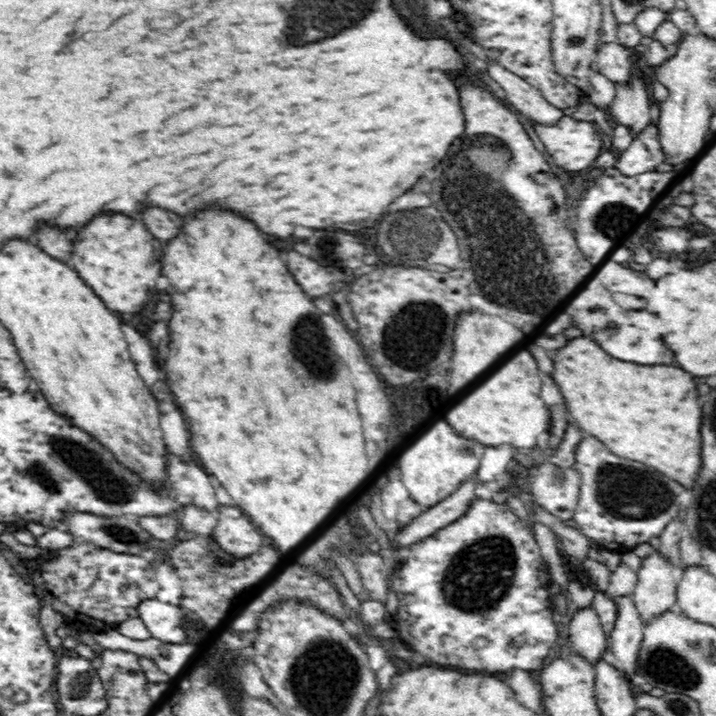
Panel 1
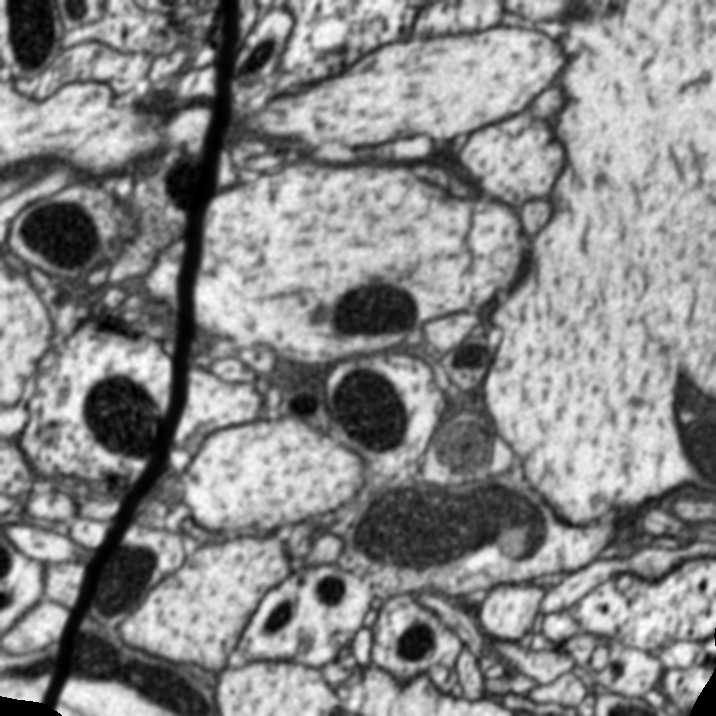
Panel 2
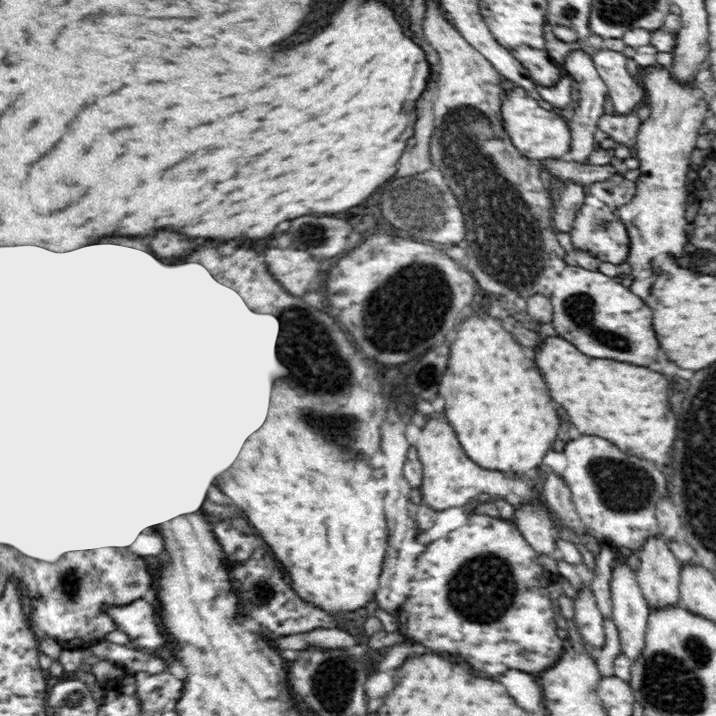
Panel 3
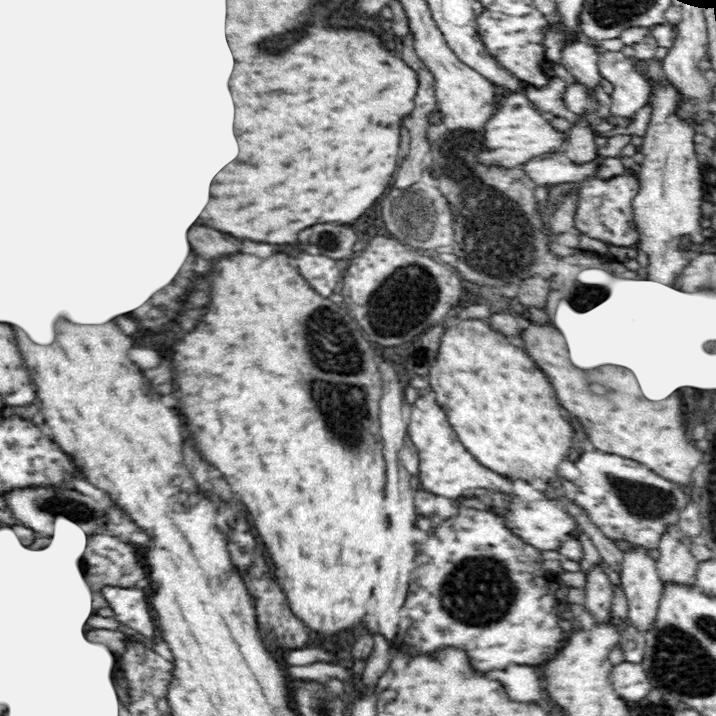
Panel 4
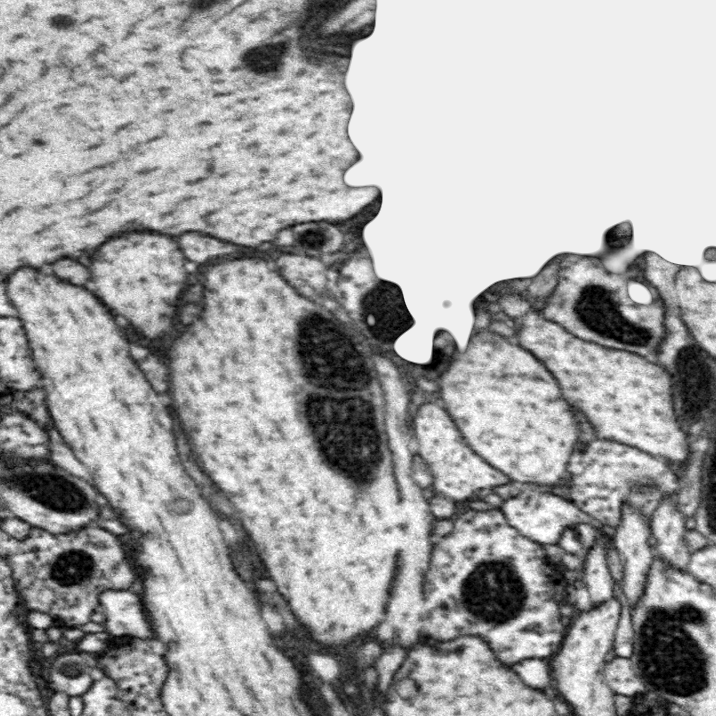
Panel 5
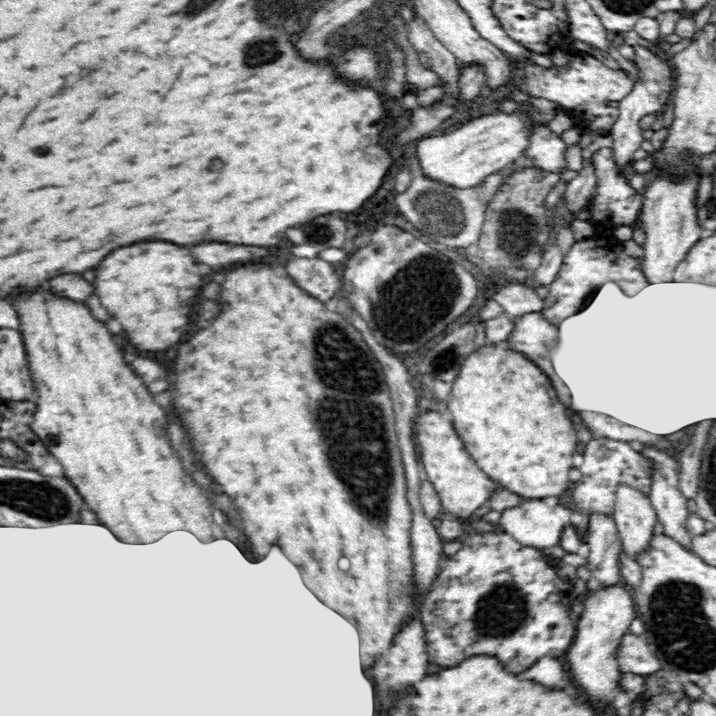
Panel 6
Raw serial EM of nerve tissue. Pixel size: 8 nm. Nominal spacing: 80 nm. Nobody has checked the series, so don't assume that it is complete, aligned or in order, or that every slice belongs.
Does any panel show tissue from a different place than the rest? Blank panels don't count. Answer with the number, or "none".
none

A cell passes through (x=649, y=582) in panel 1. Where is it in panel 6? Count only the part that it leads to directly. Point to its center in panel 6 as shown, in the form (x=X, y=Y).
(x=666, y=497)

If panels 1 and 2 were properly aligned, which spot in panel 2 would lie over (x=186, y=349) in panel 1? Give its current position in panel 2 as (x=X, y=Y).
(x=413, y=190)

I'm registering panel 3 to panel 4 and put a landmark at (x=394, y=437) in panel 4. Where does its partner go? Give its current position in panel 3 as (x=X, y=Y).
(x=401, y=461)

